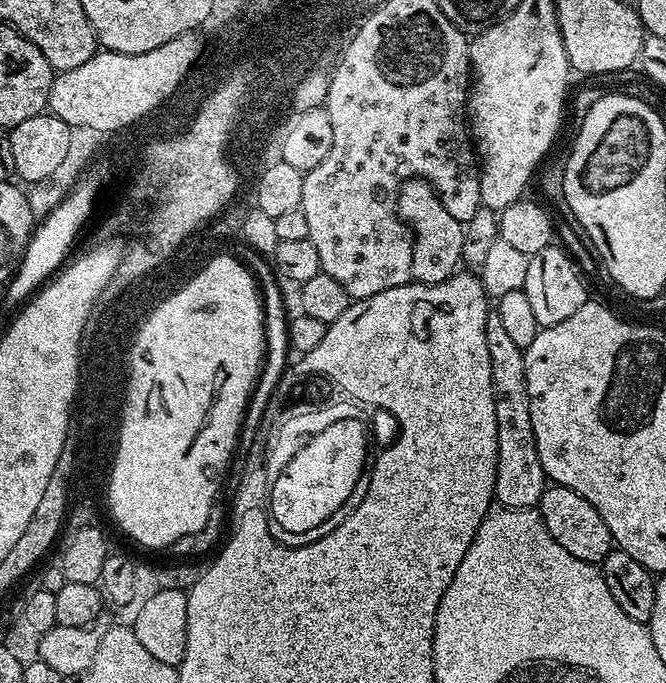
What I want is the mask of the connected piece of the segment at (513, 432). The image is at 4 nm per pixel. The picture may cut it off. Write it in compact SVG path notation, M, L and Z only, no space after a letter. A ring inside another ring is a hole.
M489 315L486 322L486 350L490 358L490 378L494 394L494 414L498 422L495 503L502 508L536 508L546 487L544 467L534 442L534 422L530 422L530 394L526 390L524 349L510 339L502 321Z

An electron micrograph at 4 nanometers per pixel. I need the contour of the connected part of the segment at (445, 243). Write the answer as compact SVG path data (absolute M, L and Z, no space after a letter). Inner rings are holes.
M413 178L401 184L396 195L396 212L412 234L412 280L437 284L457 271L463 254L464 227L459 215L440 201L441 193L427 180Z

